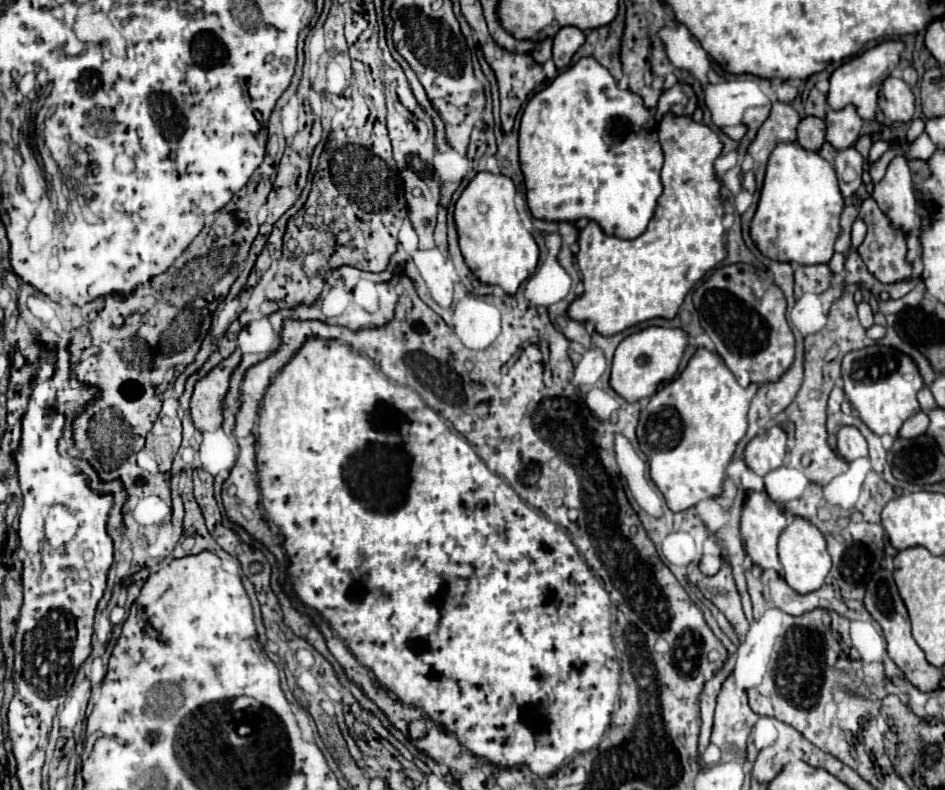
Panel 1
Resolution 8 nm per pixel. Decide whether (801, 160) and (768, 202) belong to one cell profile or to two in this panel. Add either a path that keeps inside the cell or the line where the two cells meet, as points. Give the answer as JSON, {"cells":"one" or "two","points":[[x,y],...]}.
{"cells":"one","points":[[799,177]]}

